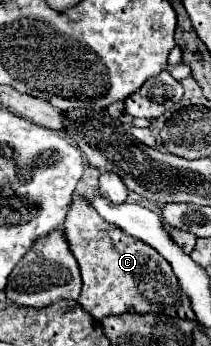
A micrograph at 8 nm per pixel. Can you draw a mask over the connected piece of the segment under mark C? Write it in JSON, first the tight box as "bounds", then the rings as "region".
{"bounds":[65,197,195,321],"region":[[[75,197],[65,219],[65,237],[81,267],[83,289],[79,295],[79,305],[97,321],[109,315],[123,315],[131,311],[161,313],[195,321],[191,301],[181,291],[169,261],[151,249],[151,245],[135,237],[127,237],[121,229],[107,225],[99,213],[91,209],[87,199]]]}

